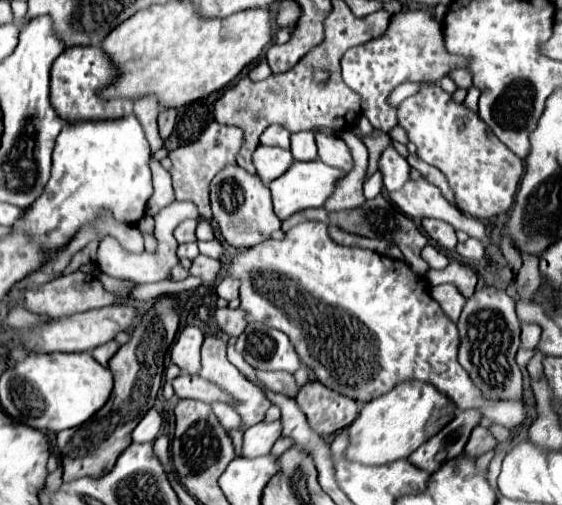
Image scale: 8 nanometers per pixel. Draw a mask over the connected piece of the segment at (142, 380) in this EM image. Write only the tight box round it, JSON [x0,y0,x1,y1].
[57,296,179,482]

